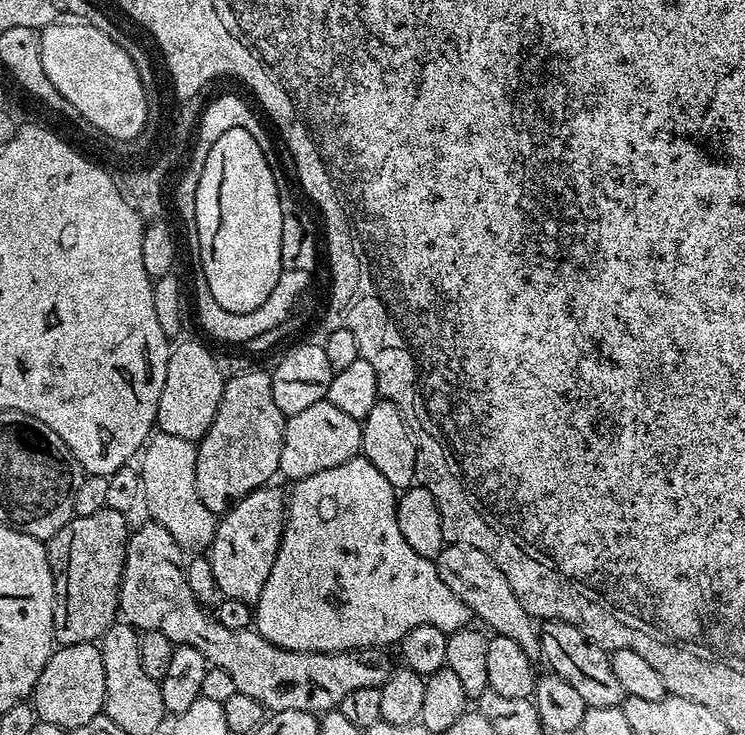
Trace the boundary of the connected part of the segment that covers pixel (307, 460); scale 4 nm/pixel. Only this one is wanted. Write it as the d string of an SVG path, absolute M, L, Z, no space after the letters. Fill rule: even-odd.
M327 398L314 402L314 406L284 421L279 475L285 476L288 482L295 482L314 474L322 474L322 470L334 470L334 466L342 466L342 462L350 462L355 456L361 455L361 442L361 421L338 410L338 406L331 404Z

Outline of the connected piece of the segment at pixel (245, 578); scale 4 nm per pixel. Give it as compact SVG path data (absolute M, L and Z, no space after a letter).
M265 486L246 494L246 498L239 500L230 511L219 517L210 545L210 559L216 585L223 599L255 605L256 599L262 594L262 586L266 586L266 578L270 578L270 570L274 570L274 560L284 533L286 492L285 489L272 487Z

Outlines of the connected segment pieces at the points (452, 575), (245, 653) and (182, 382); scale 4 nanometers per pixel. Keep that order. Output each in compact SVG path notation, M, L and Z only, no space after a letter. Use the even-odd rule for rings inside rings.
M445 544L434 563L442 582L446 582L446 586L450 586L450 590L454 590L454 594L458 594L462 602L466 602L466 606L477 621L481 620L482 623L489 624L495 635L514 638L514 642L518 642L518 646L526 650L526 654L533 662L541 659L537 625L522 606L522 602L518 602L514 590L510 590L510 582L506 582L506 574L498 570L498 566L490 557L482 554L482 550L474 546Z
M144 522L140 529L128 537L128 549L124 559L124 573L120 583L119 615L140 632L161 632L170 638L173 645L194 646L207 658L213 668L226 670L234 678L236 691L254 698L269 713L282 710L306 710L323 714L331 712L350 694L350 690L375 688L384 683L390 671L385 653L380 650L357 650L355 652L295 652L279 648L255 630L226 630L216 622L216 617L207 607L201 606L190 590L185 569L175 564L182 555L179 544L174 542L170 530L155 522Z
M183 340L168 353L166 382L162 386L162 398L158 398L155 427L166 434L174 434L177 438L198 442L206 430L210 430L214 414L218 414L225 379L218 372L213 350L196 340Z

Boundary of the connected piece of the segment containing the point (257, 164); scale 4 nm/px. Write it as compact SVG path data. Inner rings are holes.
M228 132L214 142L208 166L196 189L199 191L199 204L194 219L200 224L201 243L204 246L204 260L198 264L199 271L204 272L202 281L209 286L214 302L218 302L223 309L234 314L246 314L258 309L270 296L282 271L282 214L286 208L280 205L282 188L272 188L268 164L264 164L264 156L260 156L260 148L256 148L248 132Z

